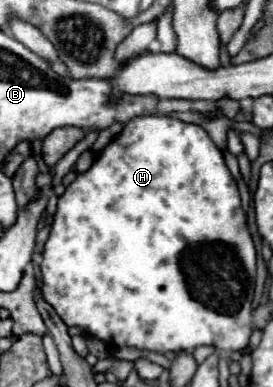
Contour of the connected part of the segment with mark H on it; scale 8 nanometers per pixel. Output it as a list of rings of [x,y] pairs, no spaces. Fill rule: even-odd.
[[[152,114],[152,116],[136,116],[132,118],[120,136],[116,136],[102,154],[94,160],[94,164],[66,188],[66,192],[58,198],[58,210],[54,214],[54,222],[50,226],[50,236],[44,244],[42,252],[42,294],[44,300],[56,310],[66,326],[78,326],[90,336],[106,342],[110,348],[136,348],[146,352],[176,352],[186,350],[192,352],[198,346],[212,344],[218,350],[234,352],[244,350],[252,332],[252,298],[254,298],[254,282],[256,282],[256,248],[250,236],[250,228],[246,222],[246,214],[240,204],[240,194],[236,188],[236,180],[224,164],[222,152],[216,148],[206,130],[198,124],[188,124],[172,116]]]

